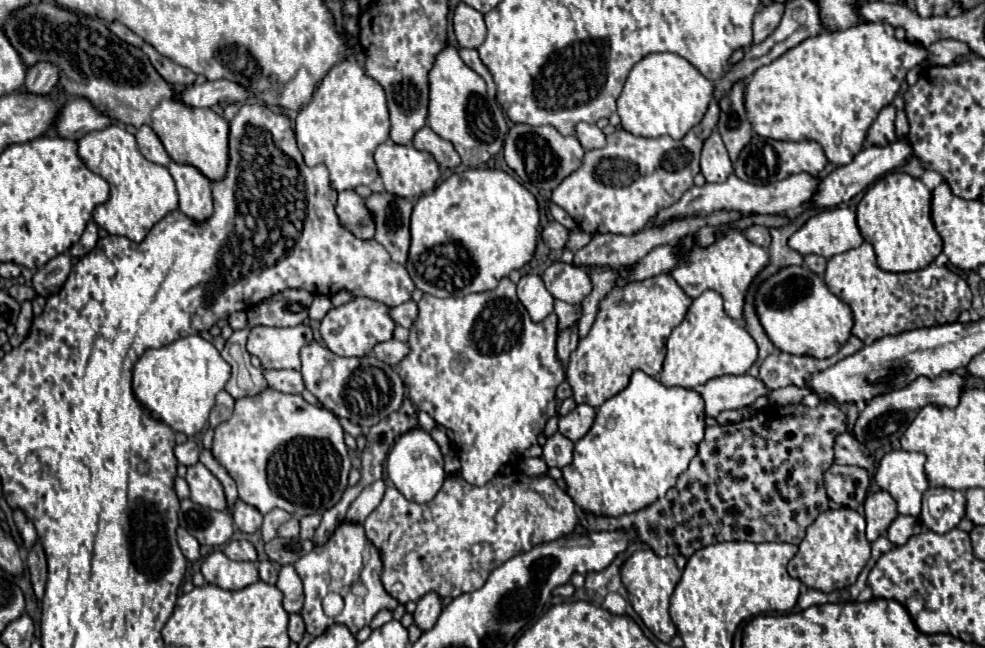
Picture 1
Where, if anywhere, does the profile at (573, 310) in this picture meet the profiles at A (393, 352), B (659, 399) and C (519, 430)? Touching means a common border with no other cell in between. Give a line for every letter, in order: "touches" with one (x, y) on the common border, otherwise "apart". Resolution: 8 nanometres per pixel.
A: apart
B: apart
C: touches (556, 322)

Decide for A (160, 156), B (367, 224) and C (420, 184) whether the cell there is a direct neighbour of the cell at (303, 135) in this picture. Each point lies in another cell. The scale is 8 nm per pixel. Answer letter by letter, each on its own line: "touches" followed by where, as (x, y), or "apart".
A: apart
B: touches (346, 190)
C: touches (374, 159)

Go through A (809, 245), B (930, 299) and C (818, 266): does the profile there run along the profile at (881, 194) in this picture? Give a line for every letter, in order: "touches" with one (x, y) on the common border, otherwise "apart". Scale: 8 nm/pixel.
A: touches (857, 225)
B: touches (892, 271)
C: apart

